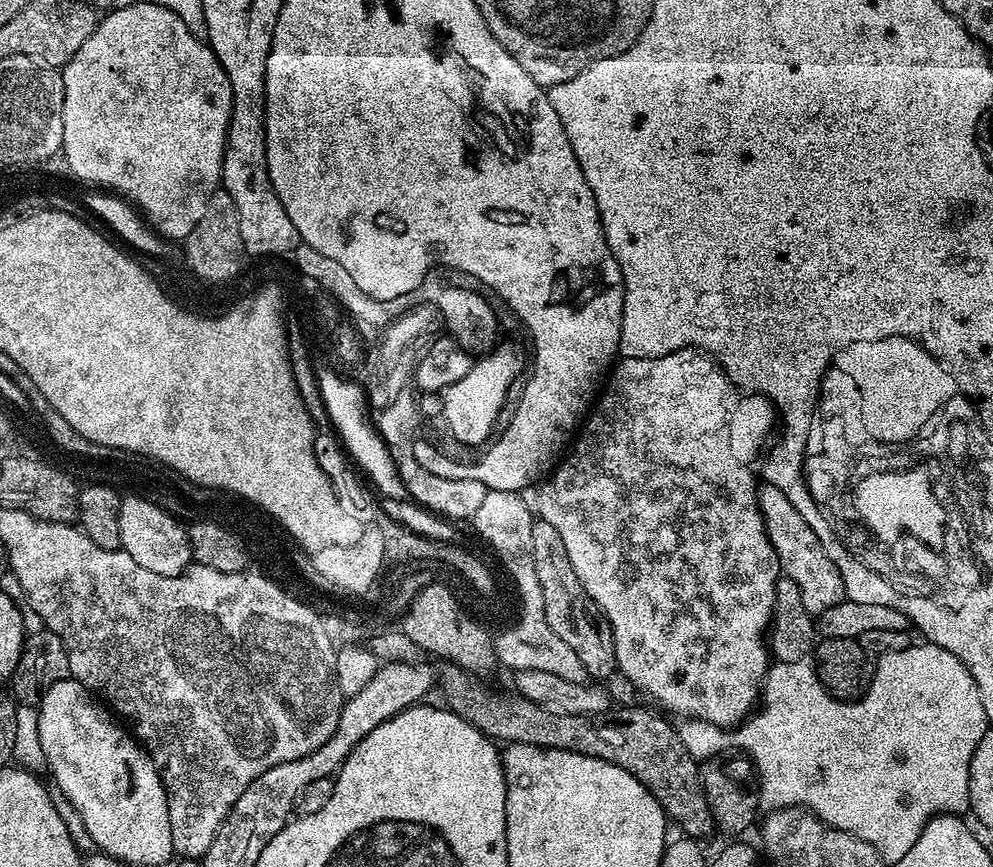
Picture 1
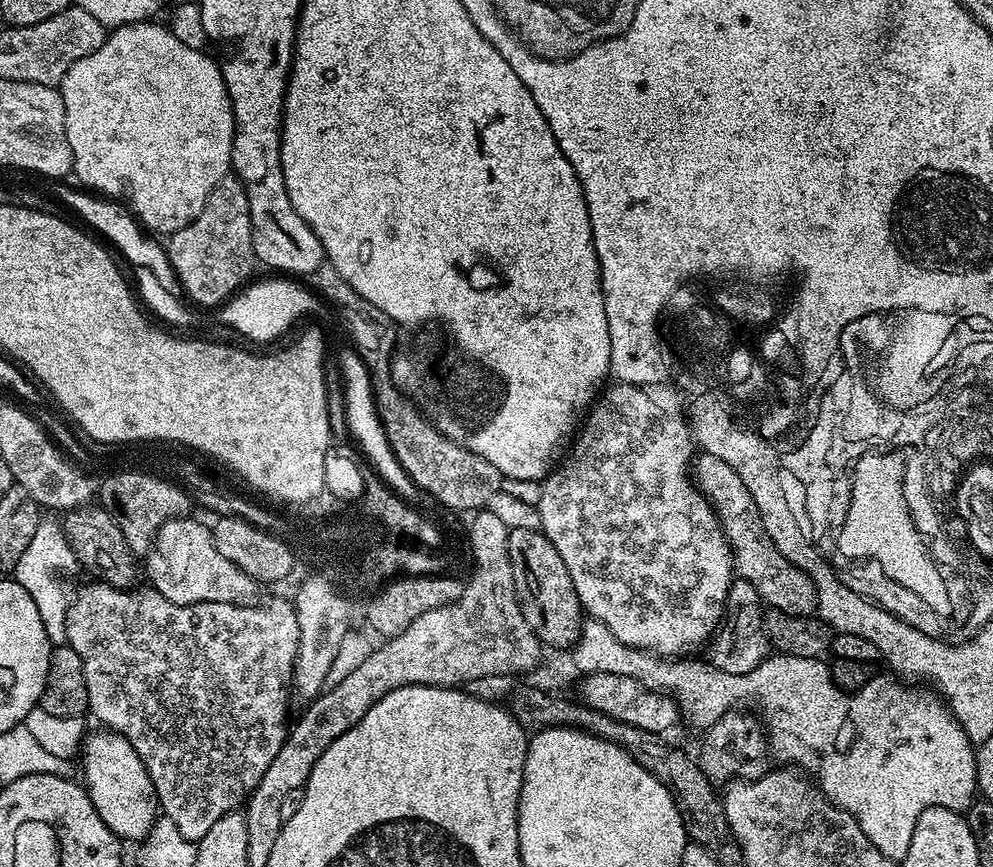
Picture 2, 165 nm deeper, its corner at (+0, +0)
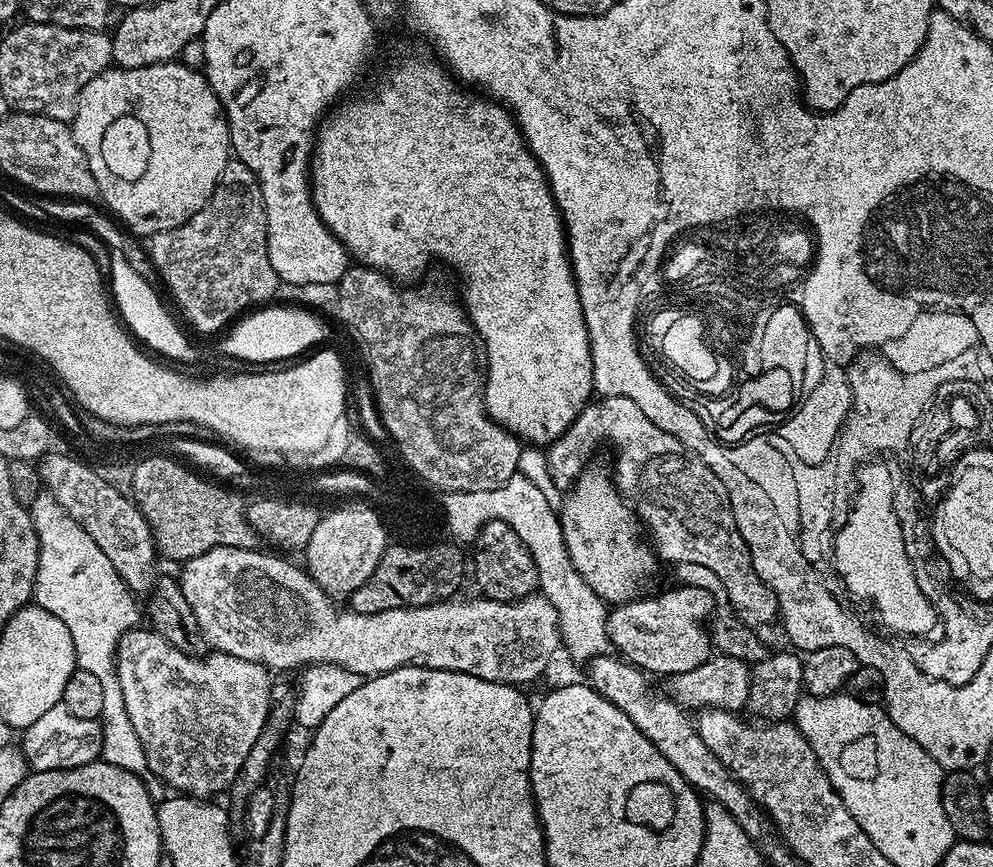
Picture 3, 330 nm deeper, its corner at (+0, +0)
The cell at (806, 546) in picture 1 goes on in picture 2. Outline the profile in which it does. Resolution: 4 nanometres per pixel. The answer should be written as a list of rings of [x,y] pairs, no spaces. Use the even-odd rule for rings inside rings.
[[[702,454],[697,457],[694,464],[694,483],[708,499],[708,503],[711,504],[712,509],[716,512],[716,517],[720,520],[724,536],[728,540],[728,545],[732,547],[732,567],[735,575],[754,586],[759,599],[767,607],[777,608],[778,611],[787,615],[812,616],[818,608],[814,582],[801,568],[791,564],[778,550],[778,546],[774,546],[770,534],[766,534],[766,526],[762,522],[758,506],[750,494],[750,490],[746,490],[746,482],[742,482],[742,478],[735,470],[726,462],[722,462],[722,458]]]

